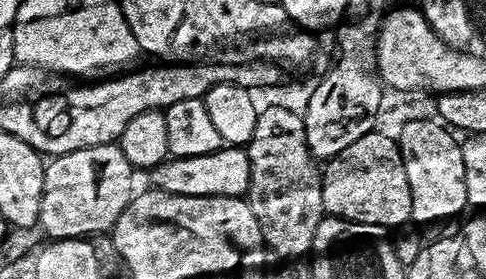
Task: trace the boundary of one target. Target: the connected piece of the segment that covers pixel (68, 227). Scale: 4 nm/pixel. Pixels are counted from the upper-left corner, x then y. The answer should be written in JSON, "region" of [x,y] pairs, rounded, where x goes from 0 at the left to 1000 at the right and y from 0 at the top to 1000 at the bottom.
{"region":[[[243,520],[193,523],[191,530],[167,530],[158,545],[123,552],[107,563],[95,584],[88,613],[88,699],[84,703],[84,760],[78,806],[99,839],[99,857],[169,853],[195,846],[226,828],[249,760],[270,728],[274,677],[270,681],[270,624],[274,599],[265,573],[245,538]]]}

